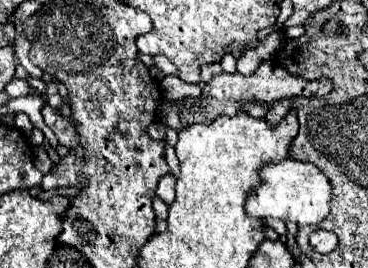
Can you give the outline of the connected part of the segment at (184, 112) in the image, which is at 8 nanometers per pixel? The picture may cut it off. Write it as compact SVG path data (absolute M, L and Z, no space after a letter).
M266 61L262 63L250 77L244 77L240 73L220 73L214 75L210 79L210 83L206 83L206 87L202 89L200 97L186 97L182 101L178 101L178 105L182 105L184 109L180 109L180 117L184 123L194 125L194 123L208 123L214 121L220 115L226 117L234 117L236 113L248 113L252 117L264 117L270 109L270 105L278 99L286 99L286 97L322 97L326 93L332 91L332 83L330 79L322 77L316 81L304 81L298 75L290 75L286 69Z

